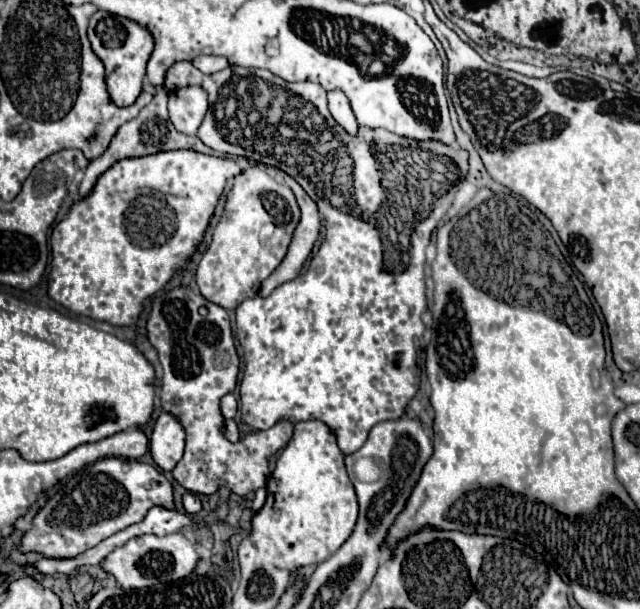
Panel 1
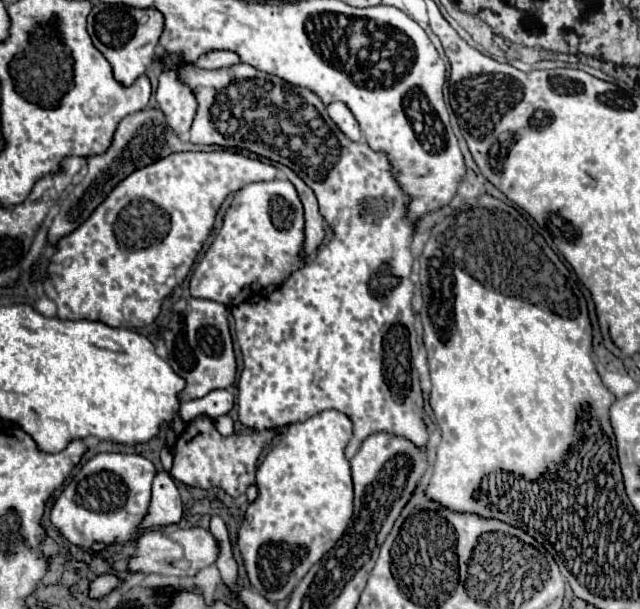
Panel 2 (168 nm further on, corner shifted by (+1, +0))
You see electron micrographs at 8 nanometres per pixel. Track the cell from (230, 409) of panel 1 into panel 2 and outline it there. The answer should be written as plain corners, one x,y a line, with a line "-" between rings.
212,390
210,394
206,394
202,398
184,402
180,408
180,416
186,422
190,422
198,416
210,416
214,420
222,414
228,414
232,406
234,406
234,396
230,394
230,390

